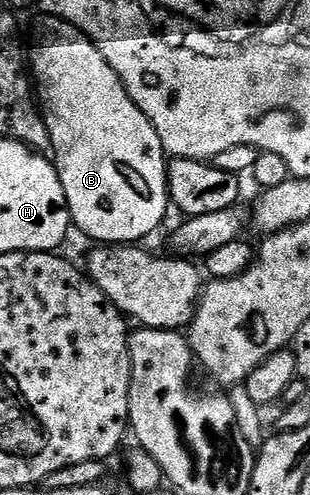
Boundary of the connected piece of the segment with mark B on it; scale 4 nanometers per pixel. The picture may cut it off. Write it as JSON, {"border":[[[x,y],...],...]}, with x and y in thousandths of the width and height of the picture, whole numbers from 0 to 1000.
{"border":[[[152,32],[135,40],[142,44],[113,61],[113,87],[94,93],[94,149],[119,176],[119,198],[132,208],[139,246],[152,253],[158,283],[165,285],[158,303],[171,313],[177,343],[197,364],[197,380],[210,380],[216,418],[229,430],[239,463],[245,467],[319,465],[323,477],[332,479],[323,483],[332,485],[448,485],[435,481],[461,481],[471,477],[474,465],[506,463],[523,453],[539,424],[545,426],[545,394],[539,388],[539,331],[545,319],[519,291],[519,275],[506,275],[506,259],[494,259],[494,251],[481,251],[468,226],[455,226],[455,218],[442,218],[442,210],[429,210],[429,202],[390,170],[377,145],[365,145],[365,137],[352,137],[339,113],[326,113],[326,105],[290,77],[213,51],[190,36]]]}

